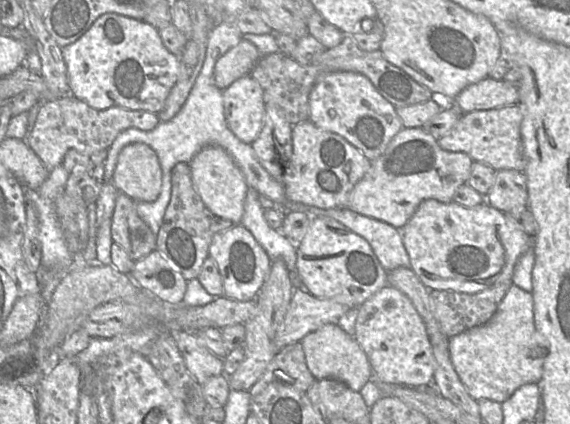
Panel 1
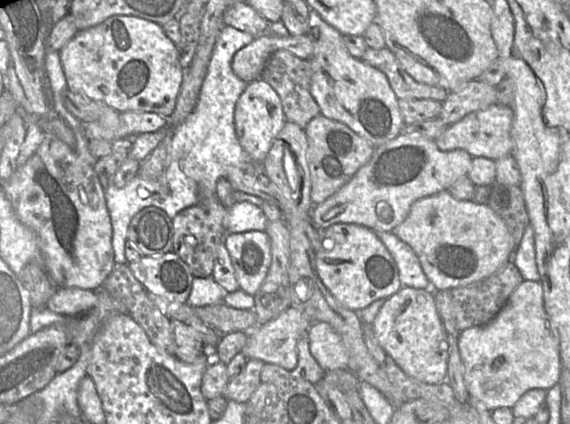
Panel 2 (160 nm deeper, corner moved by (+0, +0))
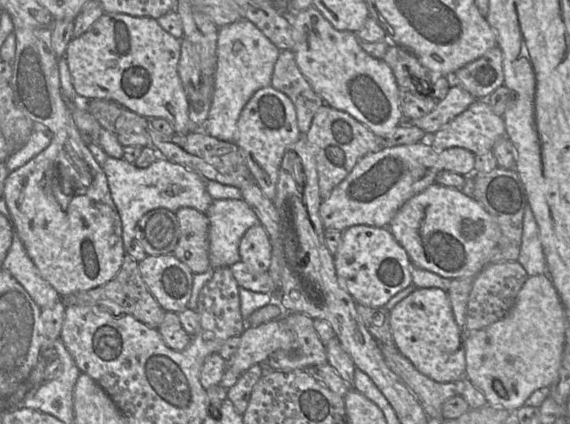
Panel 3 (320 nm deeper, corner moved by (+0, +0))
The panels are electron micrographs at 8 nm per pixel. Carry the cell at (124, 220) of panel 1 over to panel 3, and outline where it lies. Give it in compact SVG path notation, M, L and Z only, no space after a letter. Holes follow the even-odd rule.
M166 208L145 213L135 227L135 240L149 256L171 255L180 237L176 214Z

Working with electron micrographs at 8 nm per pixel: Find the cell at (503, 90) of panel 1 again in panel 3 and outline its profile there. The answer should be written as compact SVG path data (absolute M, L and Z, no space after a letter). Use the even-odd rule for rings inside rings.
M453 82L446 96L437 102L431 112L418 119L403 122L411 123L428 135L433 135L475 101L473 95Z

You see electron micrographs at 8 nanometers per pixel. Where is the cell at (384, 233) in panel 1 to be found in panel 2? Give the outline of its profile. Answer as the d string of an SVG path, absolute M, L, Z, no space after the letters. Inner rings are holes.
M374 231L394 259L402 286L430 289L419 260L412 248L400 240L393 232Z

